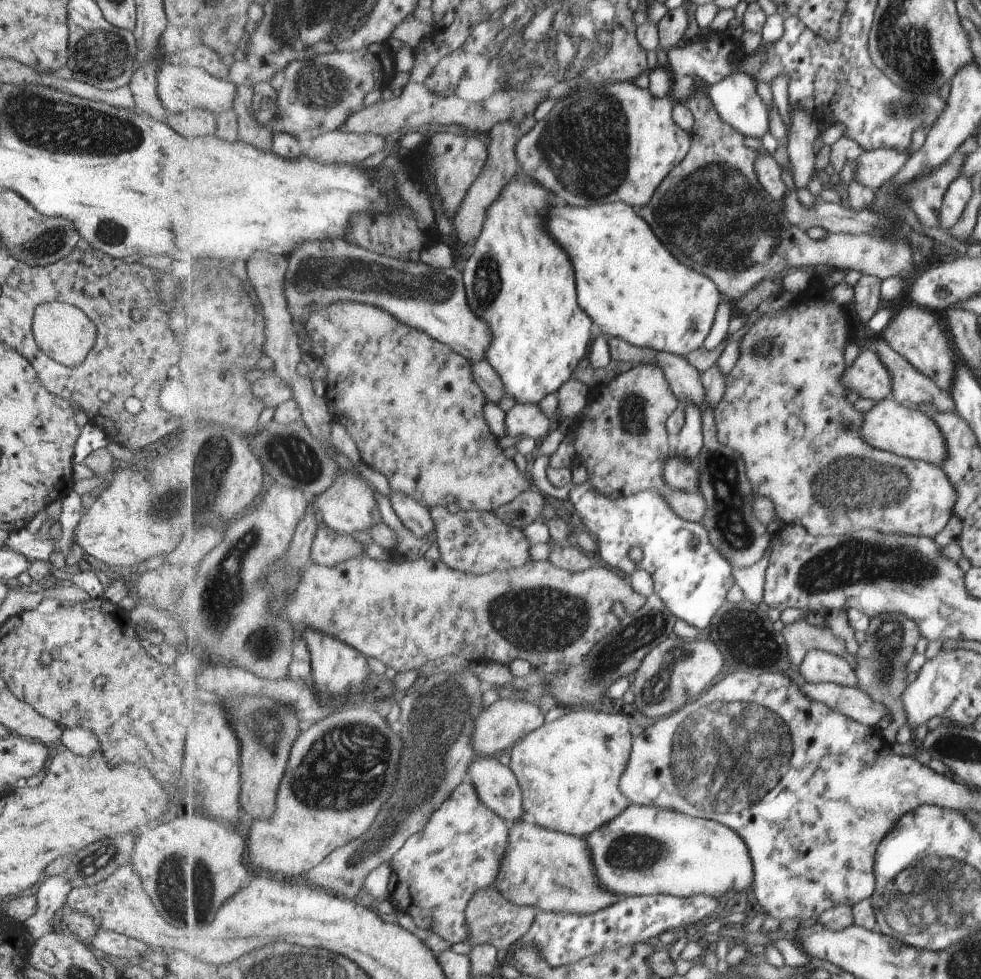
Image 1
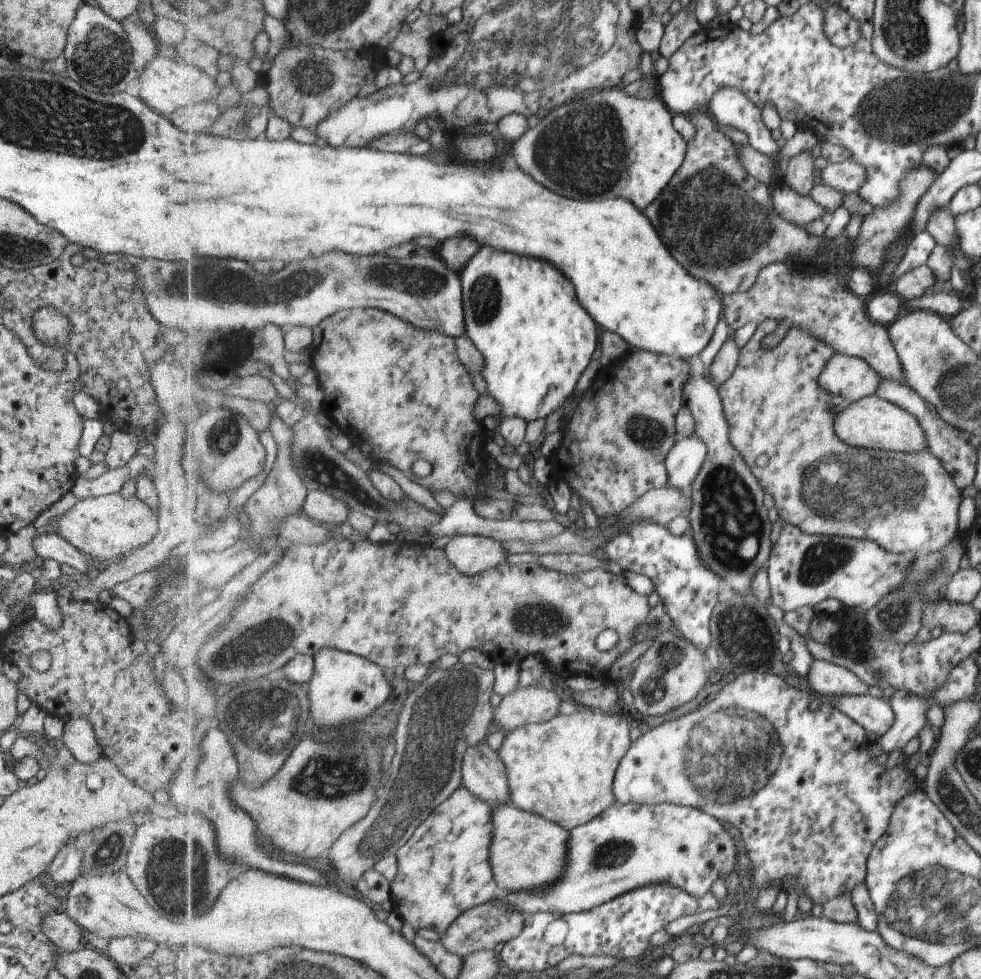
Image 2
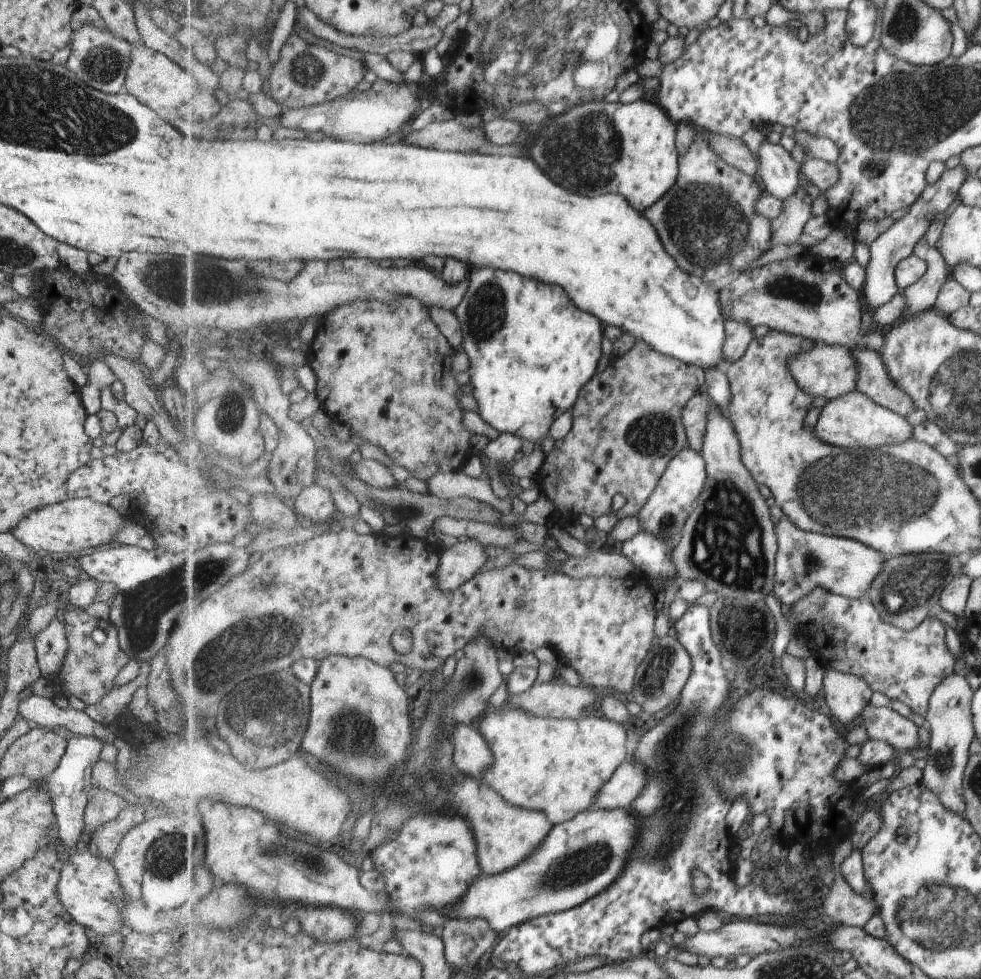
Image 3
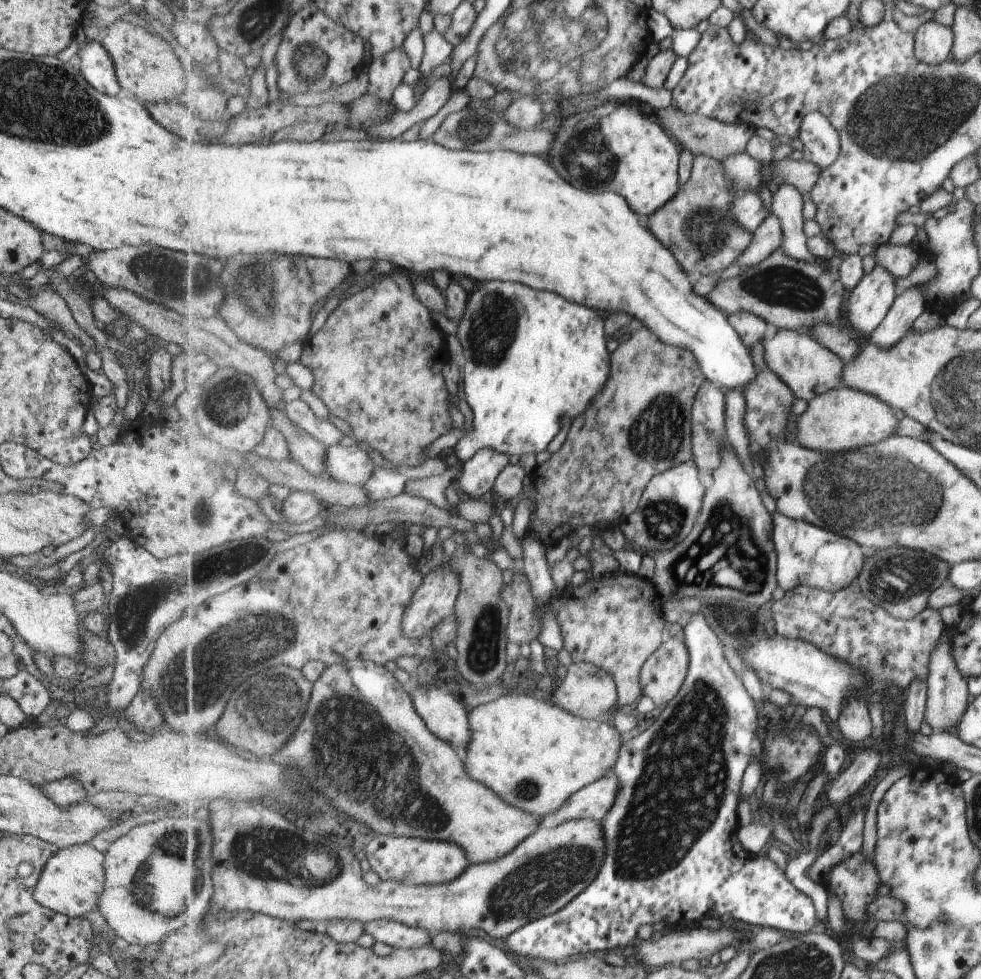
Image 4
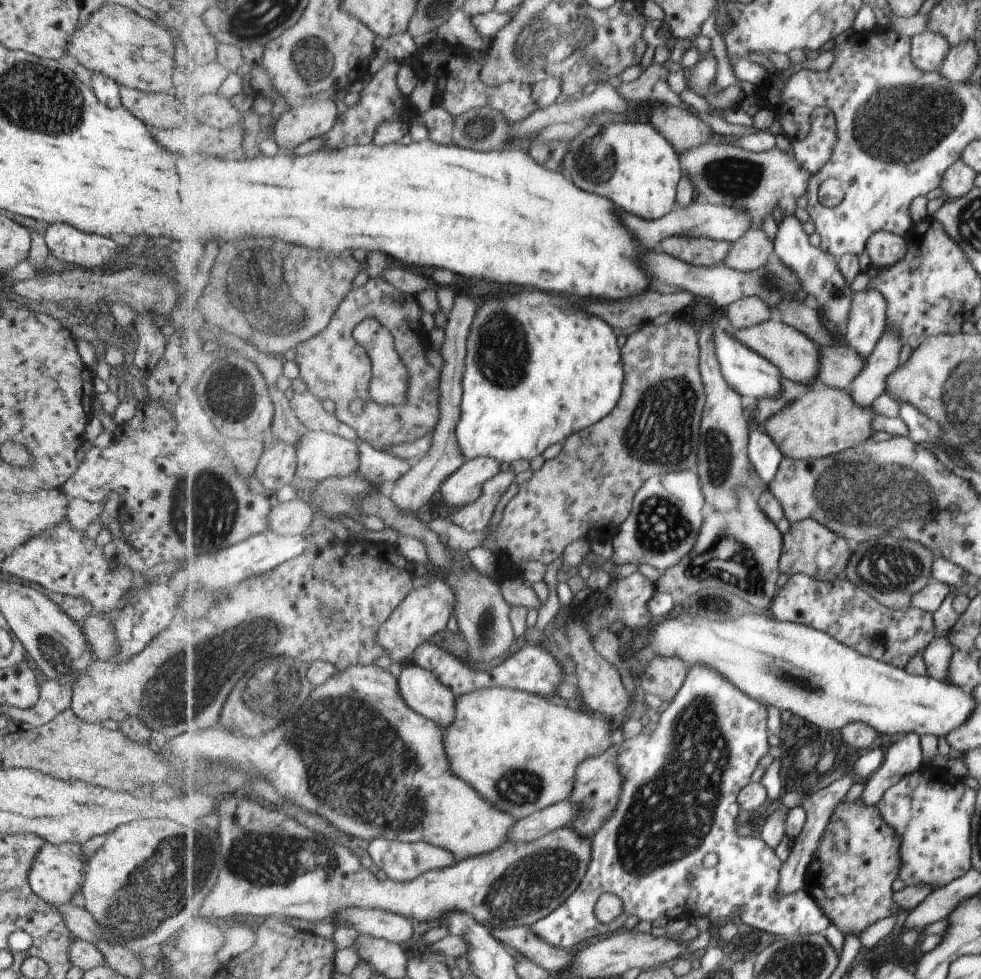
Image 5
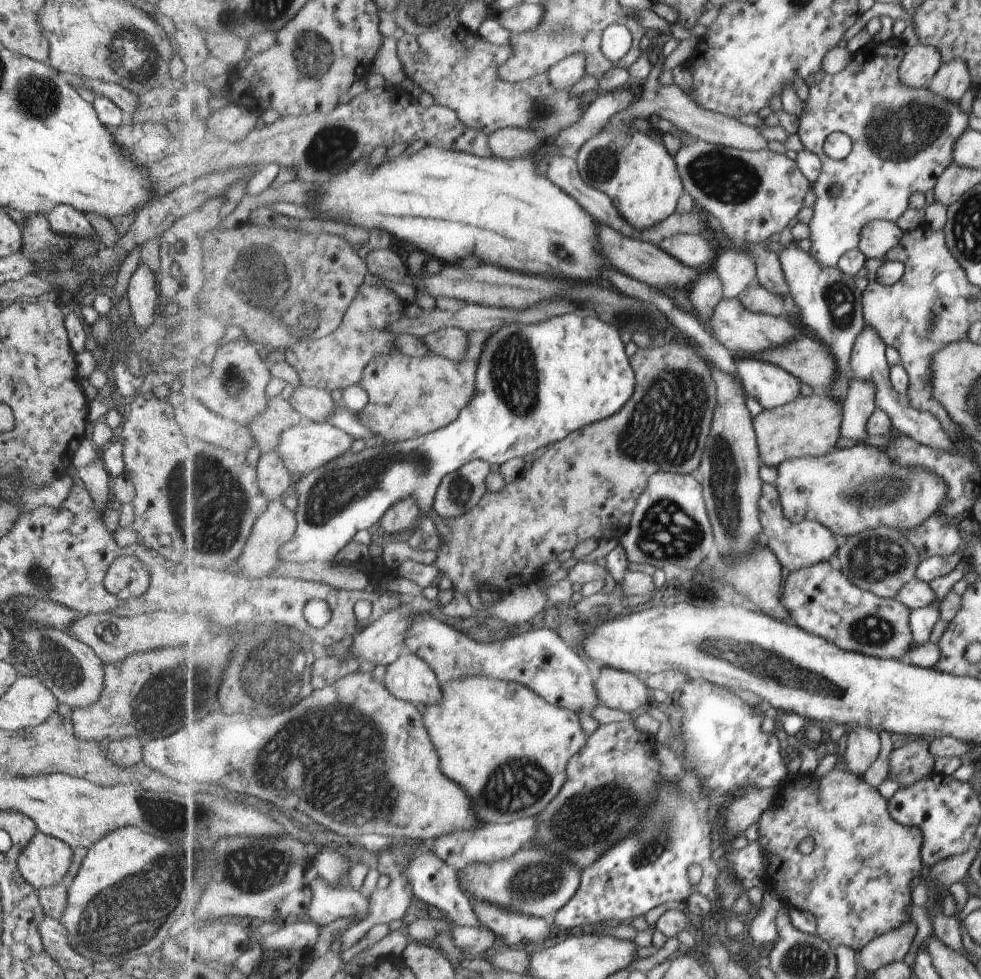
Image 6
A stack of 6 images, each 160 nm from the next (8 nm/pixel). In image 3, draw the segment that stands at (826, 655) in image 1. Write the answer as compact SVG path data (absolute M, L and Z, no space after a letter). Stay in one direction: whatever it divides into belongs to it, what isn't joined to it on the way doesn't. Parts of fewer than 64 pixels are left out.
M827 670L823 678L824 700L832 718L843 726L858 722L861 709L869 702L872 690L860 677L840 670Z

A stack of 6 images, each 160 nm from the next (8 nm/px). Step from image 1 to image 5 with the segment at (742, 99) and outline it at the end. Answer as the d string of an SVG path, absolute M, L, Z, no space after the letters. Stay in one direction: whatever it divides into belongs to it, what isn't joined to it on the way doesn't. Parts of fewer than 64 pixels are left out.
M782 214L782 221L778 224L778 233L774 240L775 252L787 266L790 266L798 274L804 284L804 292L809 296L809 303L818 309L823 309L825 319L835 324L848 322L852 295L850 284L841 272L836 256L825 252L821 247L813 246L810 235L803 228L803 223L796 214Z

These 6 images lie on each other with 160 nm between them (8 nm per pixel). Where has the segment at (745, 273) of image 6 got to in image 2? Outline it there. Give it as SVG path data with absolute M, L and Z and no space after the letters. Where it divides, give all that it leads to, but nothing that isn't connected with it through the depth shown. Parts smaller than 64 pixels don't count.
M803 151L789 160L787 174L783 184L789 185L794 191L802 195L809 195L815 188L815 158L811 151Z

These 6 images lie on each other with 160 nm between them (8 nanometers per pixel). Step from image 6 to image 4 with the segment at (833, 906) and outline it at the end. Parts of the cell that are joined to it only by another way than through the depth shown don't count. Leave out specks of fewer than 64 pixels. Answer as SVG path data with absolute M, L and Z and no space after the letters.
M861 852L834 867L822 881L822 885L839 898L844 916L862 921L867 920L865 908L876 900L881 884L872 858L863 860Z

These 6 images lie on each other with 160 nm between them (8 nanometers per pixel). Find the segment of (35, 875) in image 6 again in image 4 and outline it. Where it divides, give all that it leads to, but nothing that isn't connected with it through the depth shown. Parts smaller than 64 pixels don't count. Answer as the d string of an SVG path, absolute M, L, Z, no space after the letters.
M90 842L63 847L43 865L41 874L33 889L33 898L49 910L61 913L68 918L84 918L91 910L97 909L102 891L104 854Z

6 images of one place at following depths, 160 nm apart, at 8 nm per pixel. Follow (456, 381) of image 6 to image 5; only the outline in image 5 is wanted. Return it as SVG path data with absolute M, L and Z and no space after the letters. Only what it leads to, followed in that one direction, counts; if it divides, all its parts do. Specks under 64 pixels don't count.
M365 318L355 326L353 338L367 350L371 358L372 381L370 393L372 400L379 405L400 405L408 401L408 386L411 382L411 372L405 366L403 356L396 349L395 338L386 326L375 318Z

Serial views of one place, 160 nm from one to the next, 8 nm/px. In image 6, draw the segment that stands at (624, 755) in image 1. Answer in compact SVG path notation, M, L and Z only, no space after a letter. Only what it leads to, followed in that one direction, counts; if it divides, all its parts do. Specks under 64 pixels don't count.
M477 675L450 682L449 684L443 685L442 690L444 691L444 697L438 705L429 704L429 706L425 706L422 709L424 721L428 727L433 744L437 747L438 753L440 754L442 770L449 778L461 782L465 788L469 788L468 793L472 798L474 810L479 820L483 824L503 824L512 823L521 820L521 818L529 818L529 816L535 816L535 814L541 814L549 806L549 802L559 794L559 790L564 788L565 782L568 781L569 761L585 748L587 741L590 739L590 736L585 734L585 730L583 730L583 726L581 726L579 716L577 716L576 712L550 703L528 686L516 682L489 678L488 676Z

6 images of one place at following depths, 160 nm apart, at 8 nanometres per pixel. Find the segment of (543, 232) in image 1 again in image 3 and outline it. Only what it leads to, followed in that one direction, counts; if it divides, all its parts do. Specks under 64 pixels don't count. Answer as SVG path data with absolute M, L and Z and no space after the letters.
M475 268L469 274L470 287L455 313L462 324L470 362L464 379L471 382L477 412L499 433L518 434L536 443L549 436L555 418L575 406L584 386L595 376L605 324L597 315L577 308L561 286L545 282L539 286L539 280L493 268Z

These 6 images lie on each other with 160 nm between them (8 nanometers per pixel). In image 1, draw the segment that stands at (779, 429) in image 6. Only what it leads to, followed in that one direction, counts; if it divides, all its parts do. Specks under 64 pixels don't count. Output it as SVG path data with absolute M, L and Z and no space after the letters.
M881 399L873 408L865 412L860 435L872 447L915 461L925 461L930 465L942 467L948 457L944 433L933 422L930 414L924 409L903 408L894 400Z

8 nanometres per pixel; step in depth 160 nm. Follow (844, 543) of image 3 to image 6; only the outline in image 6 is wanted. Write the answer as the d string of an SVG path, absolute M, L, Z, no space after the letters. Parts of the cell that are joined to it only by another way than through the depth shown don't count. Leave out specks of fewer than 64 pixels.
M765 483L763 498L760 500L761 518L763 520L766 543L775 551L780 558L781 564L791 573L815 566L819 563L831 560L831 556L838 552L839 544L835 533L824 524L817 521L803 521L792 523L784 513L781 504L780 492L774 484Z

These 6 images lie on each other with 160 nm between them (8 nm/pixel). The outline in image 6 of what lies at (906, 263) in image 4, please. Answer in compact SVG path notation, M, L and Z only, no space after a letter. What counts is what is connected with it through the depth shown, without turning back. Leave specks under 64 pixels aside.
M871 221L860 230L859 244L856 246L865 259L881 259L889 249L895 248L904 231L891 221Z

